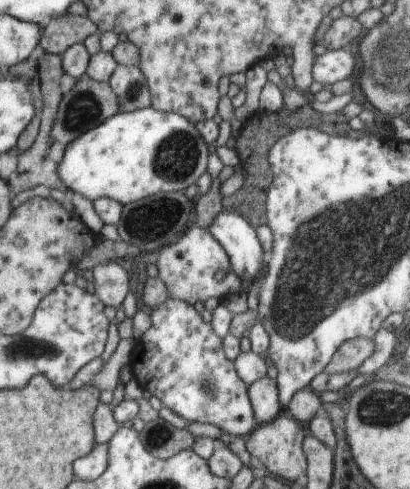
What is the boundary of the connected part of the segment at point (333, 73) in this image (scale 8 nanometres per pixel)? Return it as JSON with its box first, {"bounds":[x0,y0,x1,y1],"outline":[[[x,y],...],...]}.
{"bounds":[313,31,388,125],"outline":[[[366,31],[360,33],[356,40],[352,41],[349,47],[339,50],[330,50],[322,56],[318,56],[313,65],[313,78],[314,81],[320,81],[323,85],[332,85],[336,81],[350,78],[353,83],[352,102],[357,102],[363,105],[363,109],[371,110],[374,113],[374,120],[378,125],[388,123],[387,118],[383,113],[367,101],[361,89],[360,77],[362,69],[364,68],[363,59],[358,55],[358,47],[362,38],[365,36]]]}

